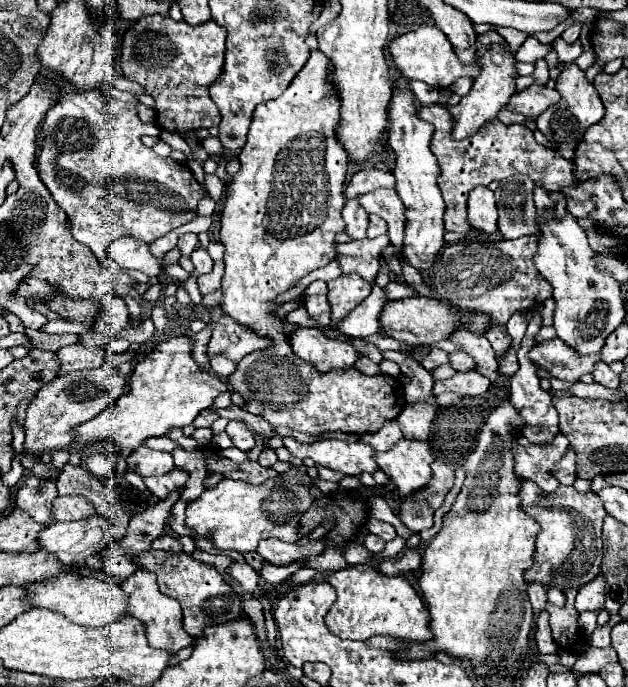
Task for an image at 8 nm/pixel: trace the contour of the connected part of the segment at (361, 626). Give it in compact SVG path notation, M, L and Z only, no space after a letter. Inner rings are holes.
M369 564L349 566L329 574L329 584L337 590L337 602L327 612L327 628L343 640L367 640L371 636L393 636L401 640L431 640L429 612L419 594L403 576L383 576Z

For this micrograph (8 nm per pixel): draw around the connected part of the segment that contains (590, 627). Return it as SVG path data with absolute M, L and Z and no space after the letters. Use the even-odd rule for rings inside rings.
M585 611L580 614L578 624L581 630L583 630L583 634L585 634L585 636L589 637L597 628L598 614L599 611Z

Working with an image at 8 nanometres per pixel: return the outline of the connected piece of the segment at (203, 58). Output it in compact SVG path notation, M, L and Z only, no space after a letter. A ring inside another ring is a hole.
M143 16L139 22L133 22L123 36L121 44L121 72L127 80L141 84L157 102L157 126L161 130L185 134L199 128L209 128L219 124L219 110L209 98L207 88L219 78L223 70L223 52L225 52L225 28L213 20L199 26L191 26L183 20L173 20L169 16Z

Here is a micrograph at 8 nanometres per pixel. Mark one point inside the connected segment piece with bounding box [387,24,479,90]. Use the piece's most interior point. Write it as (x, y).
(426, 55)

